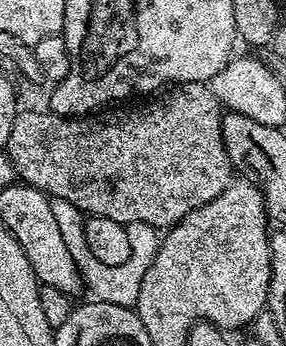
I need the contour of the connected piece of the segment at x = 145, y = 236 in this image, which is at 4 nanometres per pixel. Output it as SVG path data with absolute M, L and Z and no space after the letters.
M53 200L54 220L58 222L58 232L62 234L62 240L66 243L66 248L70 250L70 256L74 258L74 263L78 267L81 279L84 280L87 292L97 301L114 303L115 305L135 306L138 299L138 291L142 287L142 279L154 259L154 255L160 249L162 240L161 234L150 223L135 223L135 235L137 235L137 252L132 254L126 263L121 263L119 267L109 267L106 263L101 263L99 259L90 252L90 246L86 244L86 231L84 230L85 214L80 212L74 203Z

